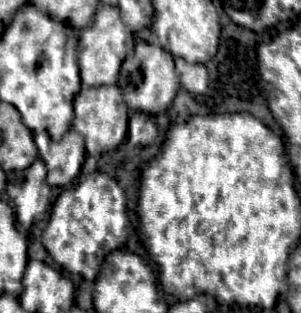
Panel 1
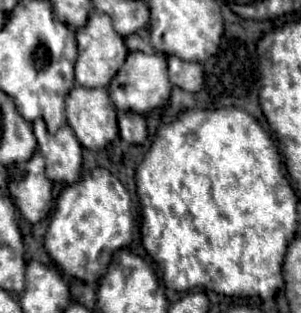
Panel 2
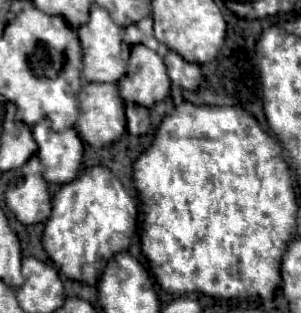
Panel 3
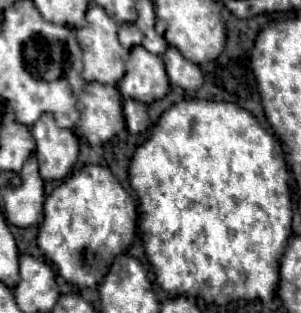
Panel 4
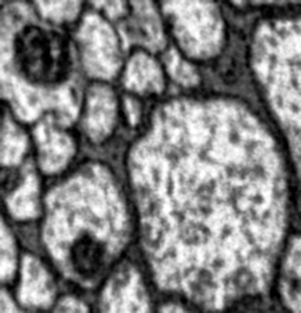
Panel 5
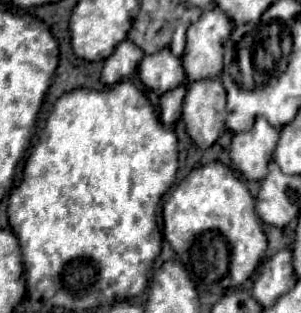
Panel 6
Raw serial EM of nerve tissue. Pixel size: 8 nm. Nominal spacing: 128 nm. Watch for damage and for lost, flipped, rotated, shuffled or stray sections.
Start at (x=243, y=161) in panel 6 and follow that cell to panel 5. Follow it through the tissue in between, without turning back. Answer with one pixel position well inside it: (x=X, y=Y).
(x=55, y=148)

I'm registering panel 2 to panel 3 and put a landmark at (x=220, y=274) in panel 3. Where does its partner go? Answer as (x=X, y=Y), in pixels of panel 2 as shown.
(x=223, y=272)

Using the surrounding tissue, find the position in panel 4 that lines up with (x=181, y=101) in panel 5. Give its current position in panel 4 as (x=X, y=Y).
(x=185, y=103)

